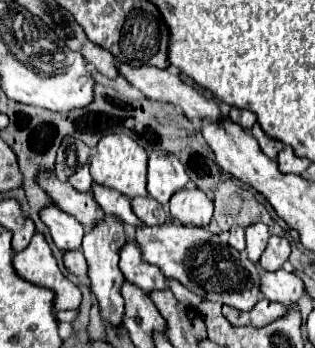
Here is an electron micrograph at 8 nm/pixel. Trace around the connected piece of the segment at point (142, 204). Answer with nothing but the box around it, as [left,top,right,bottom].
[132,196,168,224]

